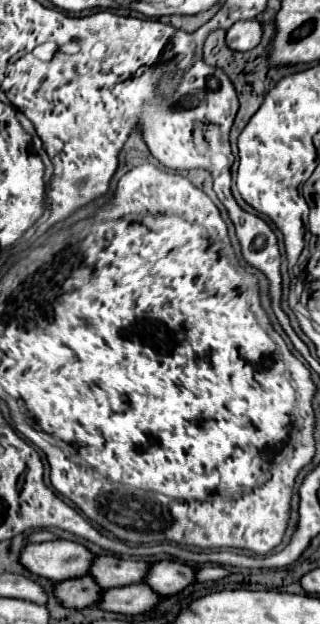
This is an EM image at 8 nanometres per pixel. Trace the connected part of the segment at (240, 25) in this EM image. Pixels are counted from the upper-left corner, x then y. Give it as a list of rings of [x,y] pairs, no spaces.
[[[255,19],[237,21],[227,31],[227,45],[233,51],[249,51],[261,43],[261,35],[263,35],[263,27],[259,21],[255,21]]]

